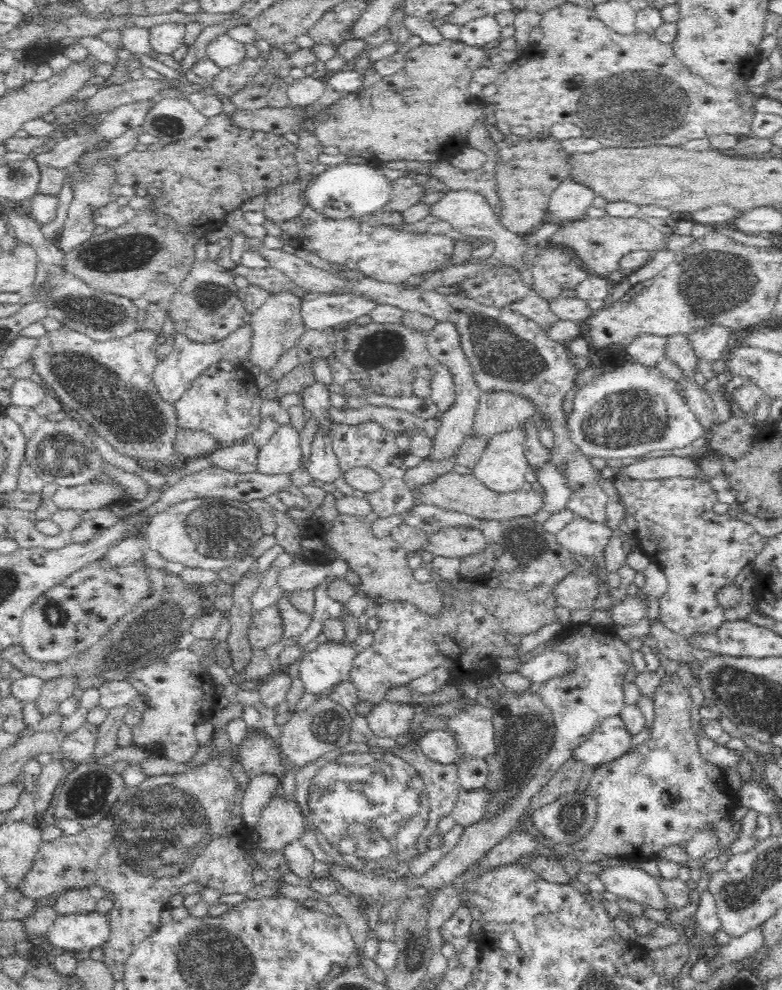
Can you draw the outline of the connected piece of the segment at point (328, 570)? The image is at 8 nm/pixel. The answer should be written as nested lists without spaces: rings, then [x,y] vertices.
[[[335,560],[329,564],[292,564],[277,574],[277,581],[283,591],[315,589],[328,576],[343,577],[349,571],[348,564]]]

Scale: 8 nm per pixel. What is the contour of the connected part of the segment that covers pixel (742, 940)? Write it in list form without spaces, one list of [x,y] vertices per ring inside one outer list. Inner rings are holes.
[[[763,923],[756,925],[752,930],[746,931],[742,937],[732,938],[724,946],[719,946],[715,952],[707,959],[712,974],[722,968],[722,966],[742,962],[742,966],[747,967],[748,960],[754,958],[756,952],[764,946]]]

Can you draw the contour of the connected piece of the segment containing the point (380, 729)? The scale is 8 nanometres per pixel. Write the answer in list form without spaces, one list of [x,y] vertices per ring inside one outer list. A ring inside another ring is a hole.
[[[388,702],[378,703],[365,715],[370,730],[380,738],[395,739],[408,735],[416,709],[408,704]]]

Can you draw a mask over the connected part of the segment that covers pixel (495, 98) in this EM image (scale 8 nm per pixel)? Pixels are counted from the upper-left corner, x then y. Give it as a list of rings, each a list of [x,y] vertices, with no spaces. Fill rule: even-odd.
[[[564,3],[543,12],[539,25],[544,33],[542,40],[538,43],[530,43],[515,61],[509,63],[504,70],[499,72],[498,78],[493,82],[493,87],[497,91],[486,100],[496,112],[494,116],[496,118],[496,126],[503,136],[513,135],[511,128],[523,125],[529,128],[529,133],[524,135],[524,140],[530,140],[536,138],[542,132],[550,132],[552,125],[557,122],[574,123],[583,130],[584,135],[599,140],[604,148],[647,147],[652,145],[678,146],[684,144],[687,140],[709,138],[709,136],[717,134],[732,134],[738,137],[750,135],[750,125],[755,112],[744,112],[740,108],[740,96],[738,96],[738,92],[728,90],[728,88],[716,88],[704,82],[699,76],[692,74],[674,54],[672,45],[659,41],[653,34],[644,31],[632,31],[630,34],[616,32],[609,26],[606,26],[599,18],[596,18],[593,8],[589,9],[570,3]]]

